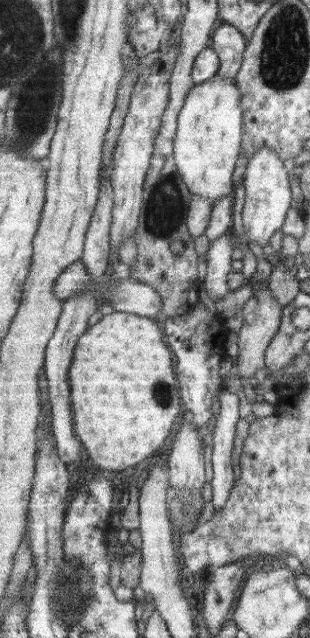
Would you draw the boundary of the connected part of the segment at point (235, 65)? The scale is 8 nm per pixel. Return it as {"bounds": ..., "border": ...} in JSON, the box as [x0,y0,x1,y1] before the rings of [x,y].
{"bounds":[213,22,249,78],"border":[[[223,22],[214,36],[213,47],[222,56],[221,75],[237,78],[246,61],[249,37],[238,26]]]}

